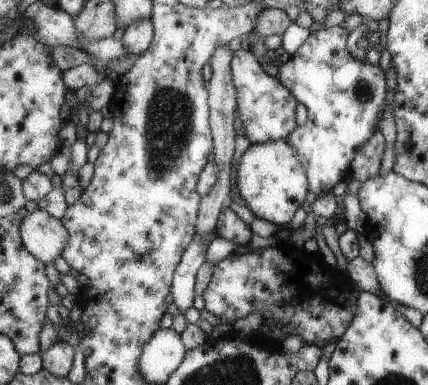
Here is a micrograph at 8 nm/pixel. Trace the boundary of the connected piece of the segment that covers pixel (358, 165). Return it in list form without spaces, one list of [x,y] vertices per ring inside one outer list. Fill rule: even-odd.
[[[377,127],[368,138],[368,144],[356,152],[356,160],[352,160],[352,177],[360,183],[378,176],[380,161],[385,149],[384,138]]]

